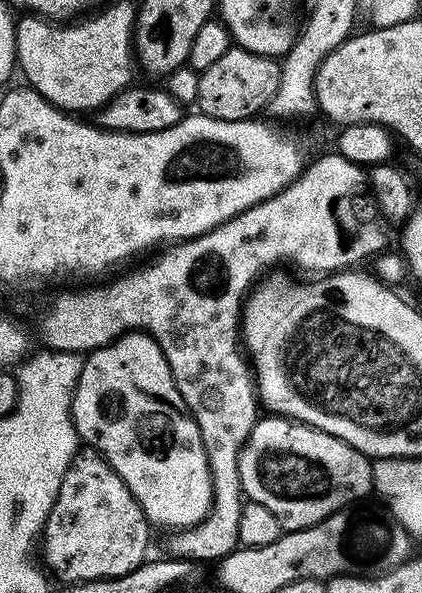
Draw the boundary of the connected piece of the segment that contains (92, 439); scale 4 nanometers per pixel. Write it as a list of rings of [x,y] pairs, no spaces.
[[[129,331],[109,345],[90,352],[83,360],[81,377],[75,386],[71,416],[80,440],[103,455],[117,477],[129,485],[129,493],[133,493],[137,505],[141,505],[152,528],[196,527],[210,515],[215,494],[201,429],[197,429],[197,421],[189,413],[173,381],[169,361],[165,361],[165,353],[161,353],[159,343],[152,335],[146,331]]]

